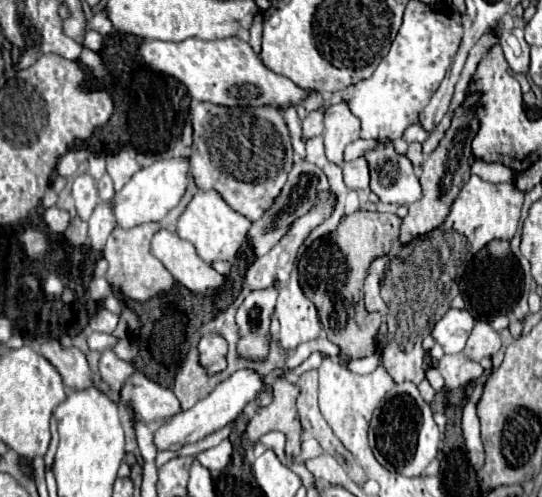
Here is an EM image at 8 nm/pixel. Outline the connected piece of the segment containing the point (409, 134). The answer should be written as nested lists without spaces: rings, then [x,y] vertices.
[[[414,123],[414,125],[410,125],[410,127],[404,131],[404,135],[402,135],[402,139],[404,139],[406,143],[414,143],[414,141],[418,141],[418,143],[424,143],[428,137],[430,137],[430,131],[422,129],[422,125],[420,125],[420,123]]]

